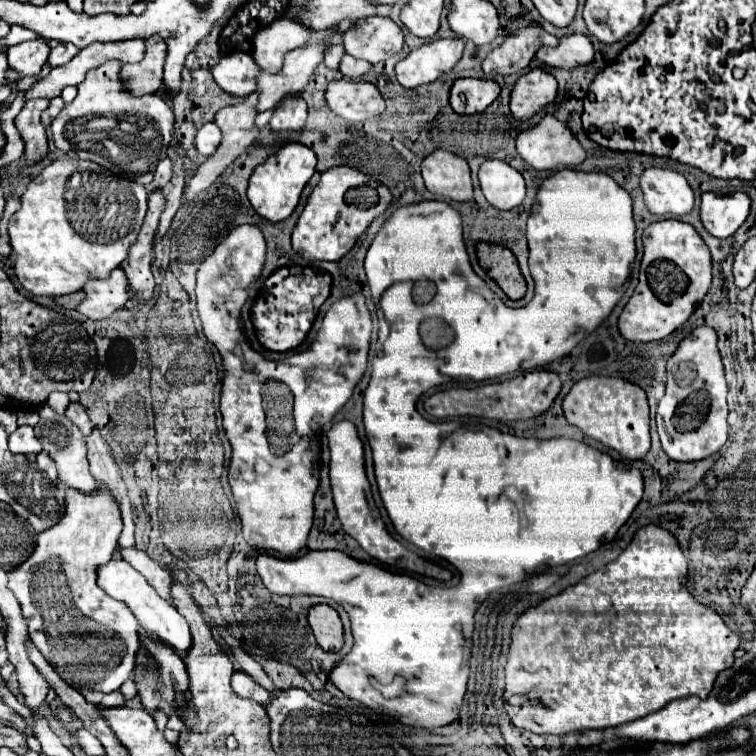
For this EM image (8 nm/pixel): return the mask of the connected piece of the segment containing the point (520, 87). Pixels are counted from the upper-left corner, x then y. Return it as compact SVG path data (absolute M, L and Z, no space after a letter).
M530 69L520 75L510 93L510 111L516 119L526 121L556 97L556 79L546 69Z

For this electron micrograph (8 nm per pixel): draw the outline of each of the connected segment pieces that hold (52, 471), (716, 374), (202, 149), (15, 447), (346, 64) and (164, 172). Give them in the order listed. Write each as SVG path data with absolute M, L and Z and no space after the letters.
M42 451L42 453L36 457L36 463L38 463L40 471L44 471L44 473L50 477L50 481L56 481L56 479L58 479L56 467L52 465L52 459L48 457L48 453L44 453L44 451Z
M712 327L692 329L668 359L668 385L658 403L656 425L662 449L674 461L690 463L720 451L728 438L728 387Z
M206 123L196 131L194 145L200 155L204 155L204 157L212 155L216 151L218 143L220 143L220 129L216 127L216 123Z
M24 425L24 427L18 427L10 437L8 437L8 445L10 445L10 451L12 453L22 453L22 455L38 455L42 449L40 449L40 441L34 437L34 429Z
M344 55L342 61L340 61L340 67L338 71L346 77L360 77L364 73L368 73L372 69L372 65L364 59L356 59L356 57L350 57L350 55Z
M164 159L164 161L158 163L158 167L156 167L156 175L154 175L154 181L152 181L150 185L146 185L146 191L148 191L148 193L154 193L156 187L164 189L164 187L168 185L168 181L170 181L170 161Z

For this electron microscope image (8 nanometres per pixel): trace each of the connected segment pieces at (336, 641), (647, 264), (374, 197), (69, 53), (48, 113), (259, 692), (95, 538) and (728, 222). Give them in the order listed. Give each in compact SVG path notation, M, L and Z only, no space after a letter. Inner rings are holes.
M314 605L308 611L308 623L318 645L324 651L340 651L342 647L342 621L330 605Z
M664 219L644 229L644 259L640 281L620 313L618 329L630 341L660 341L676 331L700 305L710 281L712 259L698 231L678 219Z
M330 167L322 173L320 183L310 193L304 211L298 217L298 223L292 231L292 247L308 261L338 261L342 259L356 243L356 239L368 229L368 225L390 205L392 193L378 185L366 189L370 181L364 173L352 167ZM358 187L364 187L358 191Z
M68 43L58 45L58 47L54 47L54 49L50 51L50 57L48 57L46 65L52 67L52 69L54 69L54 67L62 67L62 65L66 65L78 51L80 51L80 49L76 49L74 45L68 45Z
M60 97L52 99L52 101L50 101L50 105L48 105L48 109L42 113L42 123L48 127L48 125L52 123L52 119L62 111L62 107L64 107L64 101L62 101Z
M234 673L232 675L232 689L244 697L244 699L252 699L260 705L266 705L270 701L268 693L264 693L264 689L260 689L260 685L256 685L256 681L252 681L246 673Z
M66 489L66 497L68 497L66 515L58 525L38 535L36 549L24 563L8 571L8 589L22 605L22 617L28 623L28 635L32 643L54 667L54 671L64 681L68 681L68 685L72 685L76 691L92 689L110 693L120 689L122 683L130 679L130 673L136 663L136 653L140 649L138 641L140 625L136 625L136 619L132 619L132 613L128 613L126 605L120 605L120 601L108 597L96 583L98 567L108 563L116 551L122 529L122 517L120 513L116 513L116 503L106 489L96 491L94 497L76 493L76 489ZM80 621L96 621L98 627L102 625L102 631L96 631L96 625L82 627Z
M742 191L732 195L704 193L700 201L700 219L708 233L726 239L746 221L750 211L750 197Z

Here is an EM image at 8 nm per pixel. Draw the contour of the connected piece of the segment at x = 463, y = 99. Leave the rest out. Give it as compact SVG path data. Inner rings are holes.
M456 79L450 89L450 105L456 113L474 115L482 113L500 93L492 79Z

